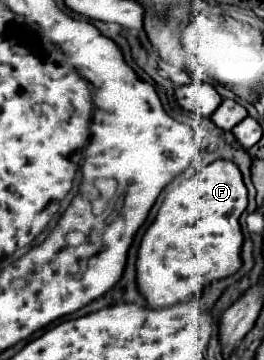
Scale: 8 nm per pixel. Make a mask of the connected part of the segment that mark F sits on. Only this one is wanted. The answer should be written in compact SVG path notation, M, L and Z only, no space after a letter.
M215 160L203 168L197 176L181 182L167 192L155 222L147 228L137 260L137 286L151 307L164 307L183 302L189 296L199 296L209 282L231 276L241 266L241 244L243 234L239 216L247 208L247 188L243 184L239 168L231 160Z

